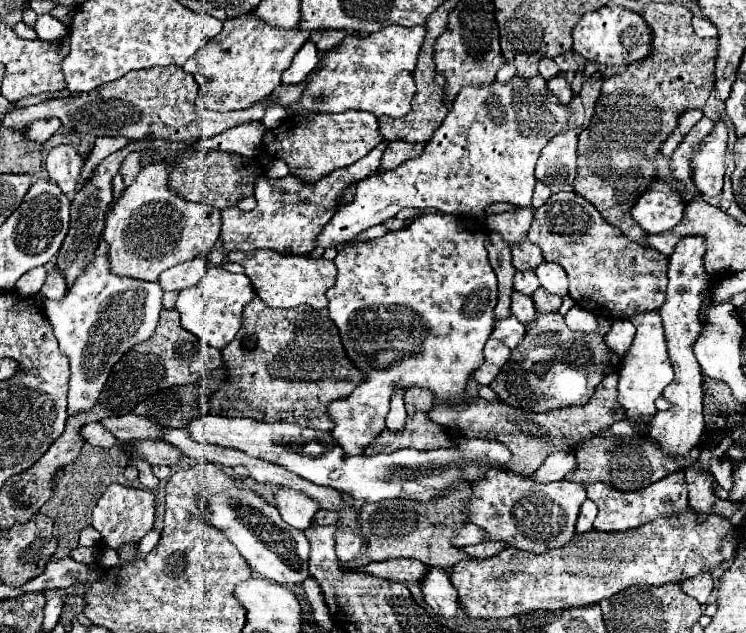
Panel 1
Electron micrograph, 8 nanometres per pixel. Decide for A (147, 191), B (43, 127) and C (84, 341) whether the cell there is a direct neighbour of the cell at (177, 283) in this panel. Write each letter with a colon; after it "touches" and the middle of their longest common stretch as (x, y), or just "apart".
A: touches (179, 263)
B: apart
C: touches (161, 285)

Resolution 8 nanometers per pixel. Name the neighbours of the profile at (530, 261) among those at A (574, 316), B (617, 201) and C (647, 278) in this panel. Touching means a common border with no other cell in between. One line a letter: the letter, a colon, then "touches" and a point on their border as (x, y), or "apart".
A: apart
B: apart
C: touches (538, 246)

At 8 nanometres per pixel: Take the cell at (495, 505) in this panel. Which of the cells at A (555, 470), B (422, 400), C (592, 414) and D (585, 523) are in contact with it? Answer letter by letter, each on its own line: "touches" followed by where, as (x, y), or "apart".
A: touches (544, 482)
B: apart
C: touches (519, 473)
D: touches (577, 516)

